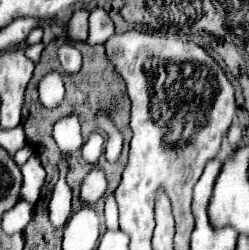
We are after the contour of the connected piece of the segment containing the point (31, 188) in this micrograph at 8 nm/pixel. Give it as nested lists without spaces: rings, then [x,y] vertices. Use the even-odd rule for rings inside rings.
[[[33,153],[29,157],[29,161],[21,167],[21,173],[23,173],[21,201],[27,201],[27,203],[39,201],[39,193],[41,193],[41,187],[45,181],[45,169],[43,169],[37,153]]]

